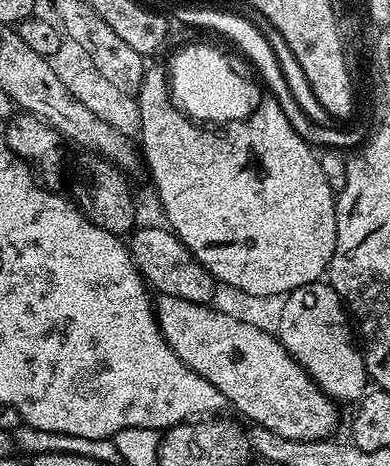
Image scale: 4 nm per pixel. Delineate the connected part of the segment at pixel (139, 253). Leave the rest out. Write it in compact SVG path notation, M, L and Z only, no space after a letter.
M168 227L141 228L128 237L129 257L141 273L142 280L154 293L183 298L187 302L209 304L212 301L215 281L209 271L193 257L191 250Z

